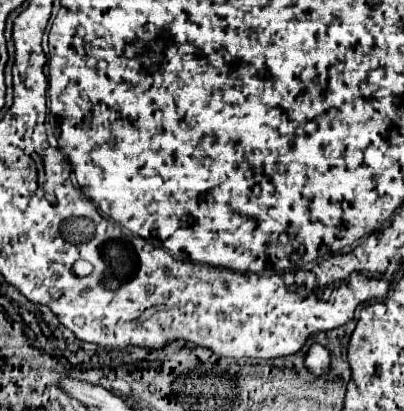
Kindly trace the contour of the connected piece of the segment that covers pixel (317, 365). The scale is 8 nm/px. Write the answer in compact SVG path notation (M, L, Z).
M313 343L305 357L305 367L309 369L309 373L323 375L329 371L329 365L331 365L331 351L321 343Z

